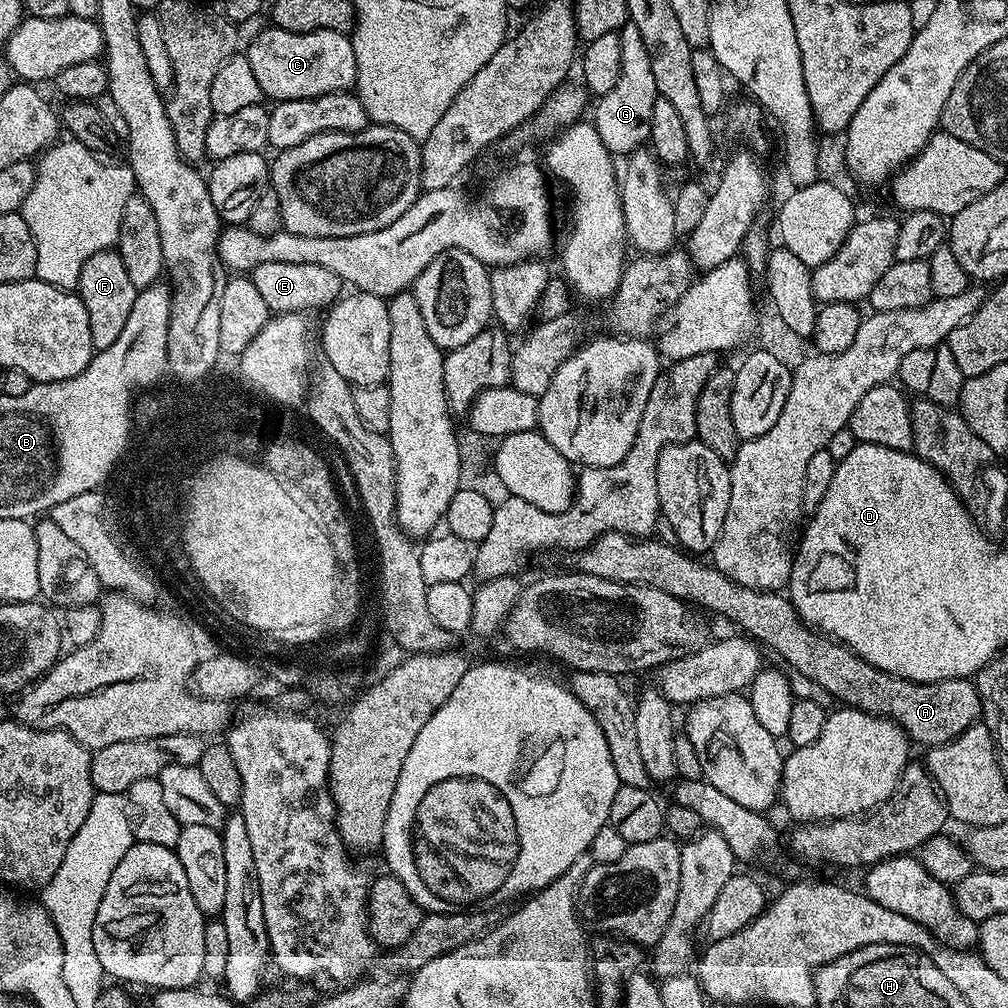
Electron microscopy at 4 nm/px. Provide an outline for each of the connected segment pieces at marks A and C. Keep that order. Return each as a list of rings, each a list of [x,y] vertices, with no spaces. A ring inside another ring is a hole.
[[[604,532],[590,546],[579,549],[575,556],[575,571],[594,574],[598,578],[610,578],[623,584],[645,584],[676,596],[679,600],[691,602],[693,599],[712,612],[721,612],[730,623],[740,627],[737,629],[743,635],[759,642],[765,649],[768,647],[770,651],[777,652],[789,664],[792,672],[806,674],[806,678],[818,682],[818,686],[822,686],[822,690],[826,690],[832,696],[833,701],[850,708],[857,708],[871,716],[885,716],[908,735],[913,745],[945,744],[958,738],[971,724],[981,719],[978,690],[971,679],[950,678],[938,682],[916,684],[912,680],[903,680],[894,674],[878,670],[878,666],[870,666],[870,662],[863,660],[857,652],[852,652],[839,640],[829,638],[817,629],[808,627],[797,614],[796,608],[787,595],[780,592],[757,592],[754,588],[736,584],[730,578],[723,576],[711,563],[703,564],[700,561],[703,559],[693,558],[677,546],[666,546],[666,542],[655,538],[633,538],[624,536],[621,532]]]
[[[268,26],[252,40],[246,49],[250,70],[258,78],[269,101],[318,98],[331,92],[347,92],[356,82],[356,59],[351,39],[343,32],[318,30],[294,34],[275,26]]]

